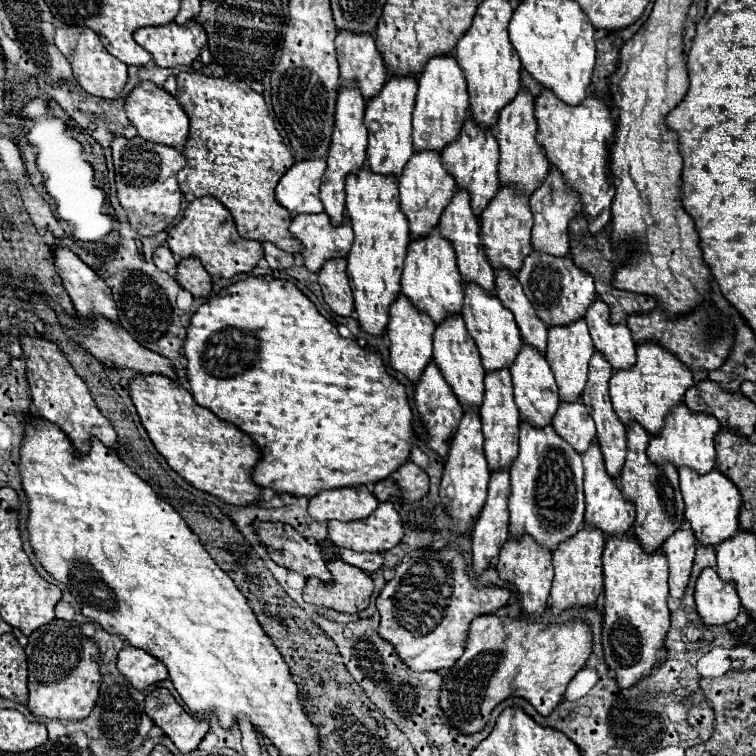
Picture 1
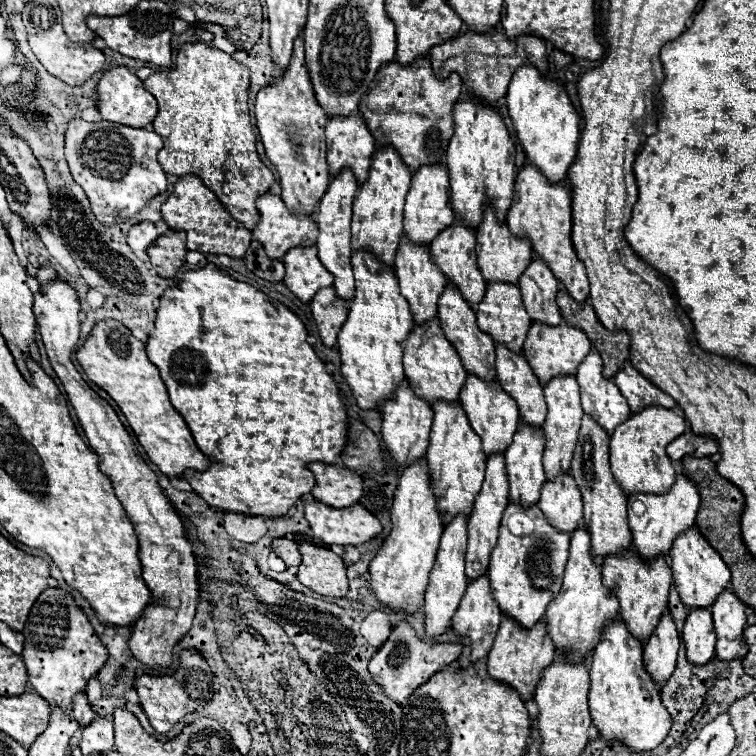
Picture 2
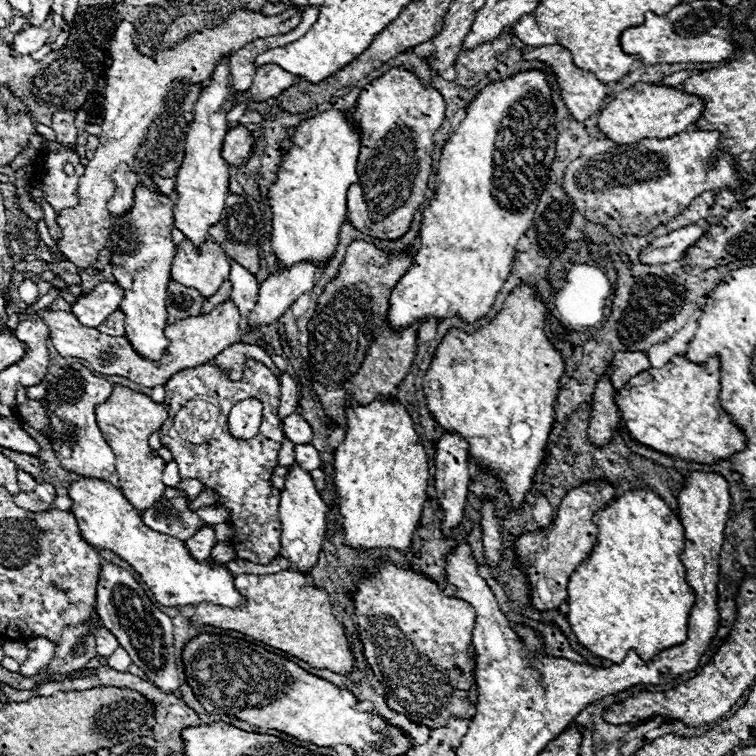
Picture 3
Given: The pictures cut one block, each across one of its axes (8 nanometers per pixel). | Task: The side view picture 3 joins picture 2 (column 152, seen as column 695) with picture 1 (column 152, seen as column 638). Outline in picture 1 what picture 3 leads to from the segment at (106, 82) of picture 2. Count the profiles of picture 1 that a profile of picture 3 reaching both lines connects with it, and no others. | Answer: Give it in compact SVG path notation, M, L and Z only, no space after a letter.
M144 80L134 86L134 90L124 98L124 112L132 126L138 130L138 136L158 142L158 144L168 144L168 146L182 146L188 136L188 116L176 102L172 94L166 90L158 88L156 84Z

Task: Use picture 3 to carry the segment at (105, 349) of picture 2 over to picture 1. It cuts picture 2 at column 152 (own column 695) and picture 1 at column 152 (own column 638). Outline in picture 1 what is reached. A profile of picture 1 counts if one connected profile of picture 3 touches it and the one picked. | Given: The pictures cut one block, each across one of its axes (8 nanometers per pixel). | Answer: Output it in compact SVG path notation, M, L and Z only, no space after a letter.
M162 374L132 378L128 392L152 444L190 486L236 506L258 502L260 486L252 482L250 474L260 460L260 452L250 436L240 432L234 424L220 420L208 408L198 406L182 384Z

